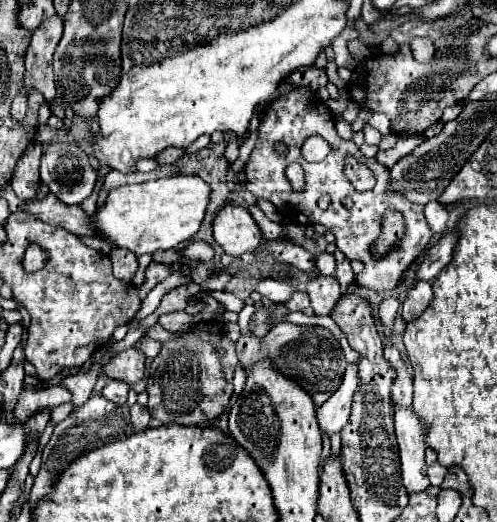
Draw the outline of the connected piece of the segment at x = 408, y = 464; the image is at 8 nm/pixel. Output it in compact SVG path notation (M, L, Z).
M398 406L394 412L394 426L396 426L398 446L400 446L402 482L408 494L422 492L430 486L430 480L426 476L426 464L424 464L426 428L422 426L420 418L414 412Z

